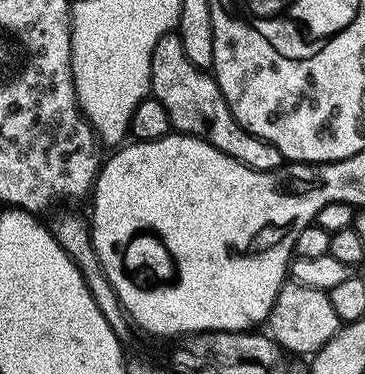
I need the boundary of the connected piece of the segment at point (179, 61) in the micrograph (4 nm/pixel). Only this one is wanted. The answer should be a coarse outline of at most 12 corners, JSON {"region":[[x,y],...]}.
{"region":[[177,35],[157,43],[154,100],[172,130],[262,173],[281,151],[233,115]]}

